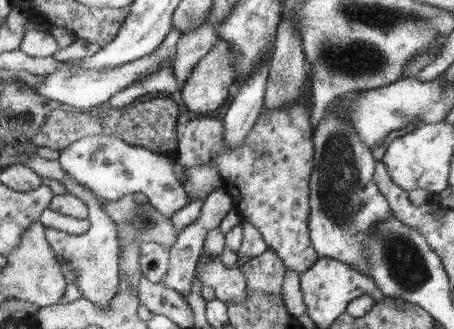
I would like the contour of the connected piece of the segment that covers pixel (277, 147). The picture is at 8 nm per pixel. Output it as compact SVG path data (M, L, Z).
M302 102L292 106L282 106L276 110L260 111L260 116L252 130L248 132L246 140L238 148L230 148L224 142L224 125L214 116L193 116L190 122L176 125L177 148L175 150L176 162L184 169L196 164L216 164L222 180L224 190L232 197L236 212L243 220L248 220L260 234L268 249L273 250L282 260L287 270L296 274L308 272L319 254L315 251L310 240L308 218L310 218L310 176L312 176L312 158L314 158L314 144L312 144L313 130L310 126L311 112Z

